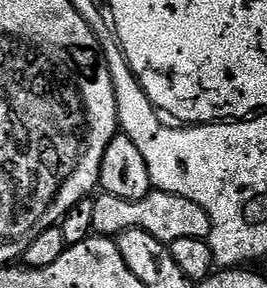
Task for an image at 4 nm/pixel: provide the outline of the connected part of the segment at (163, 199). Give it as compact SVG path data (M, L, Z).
M152 190L139 200L116 198L105 191L98 195L93 197L94 205L92 206L92 226L97 235L117 238L124 230L135 228L152 234L152 238L156 238L161 244L167 246L180 238L205 240L210 235L210 219L206 211L196 202L180 194Z

